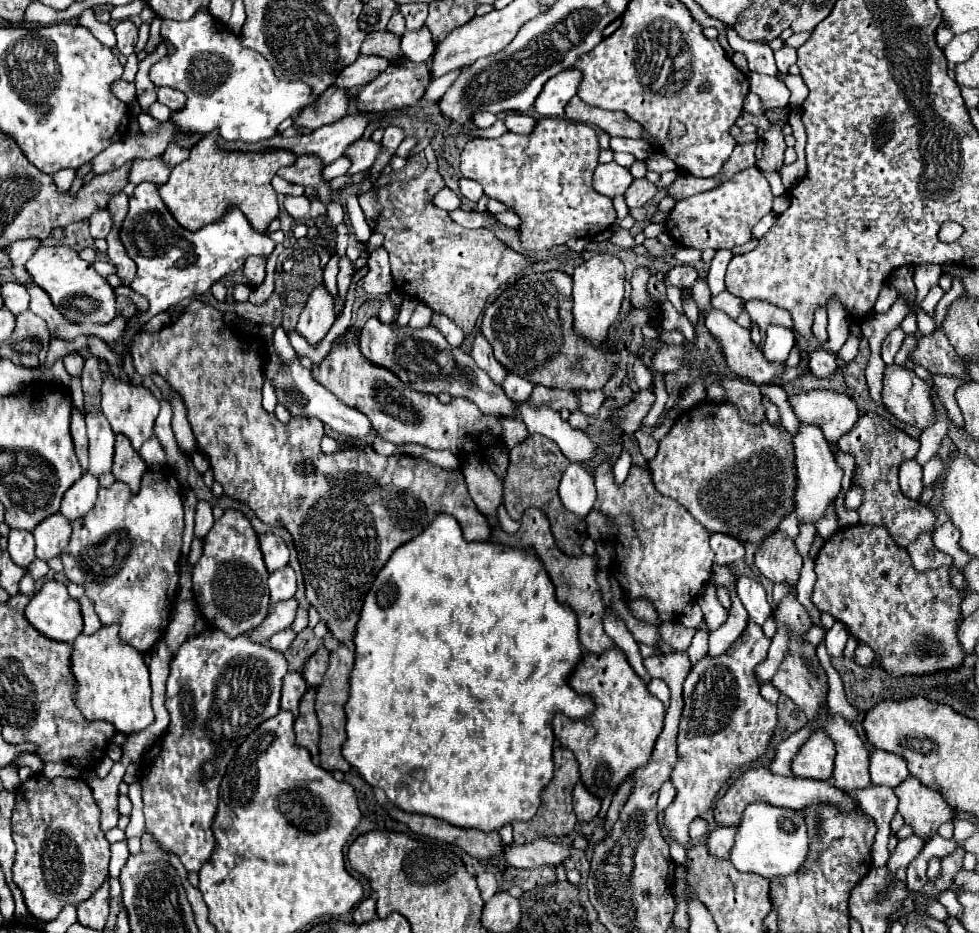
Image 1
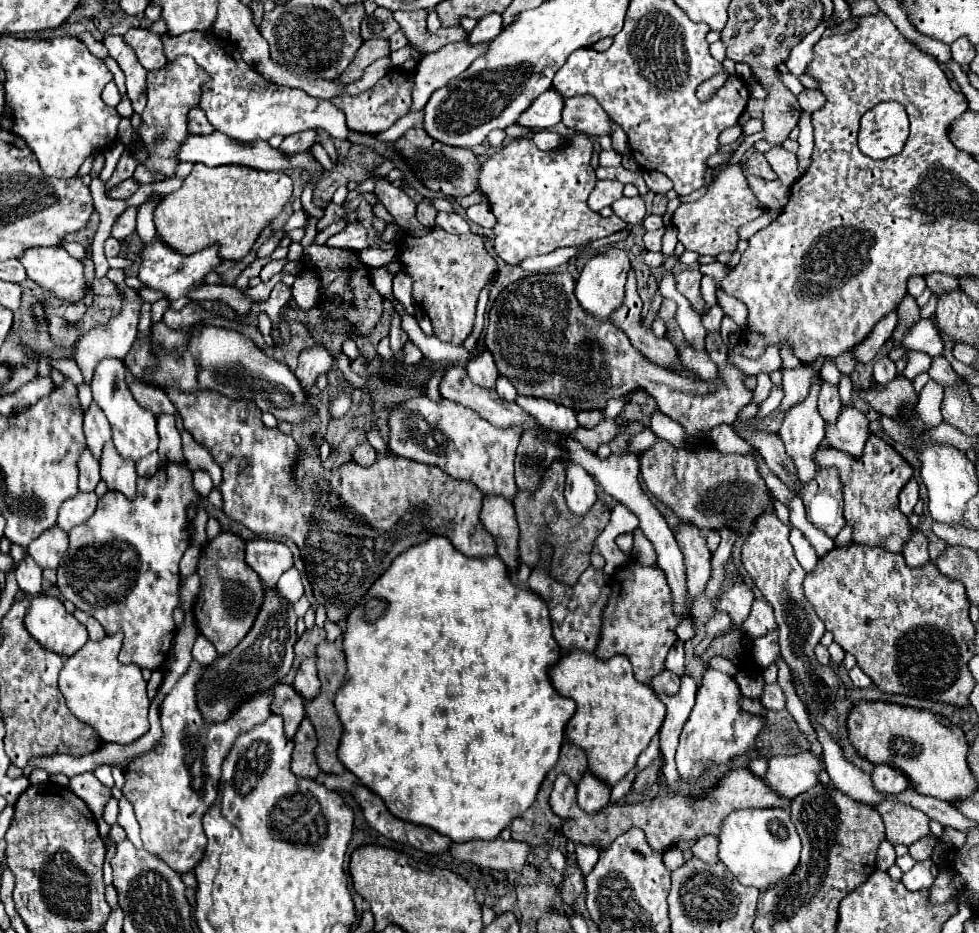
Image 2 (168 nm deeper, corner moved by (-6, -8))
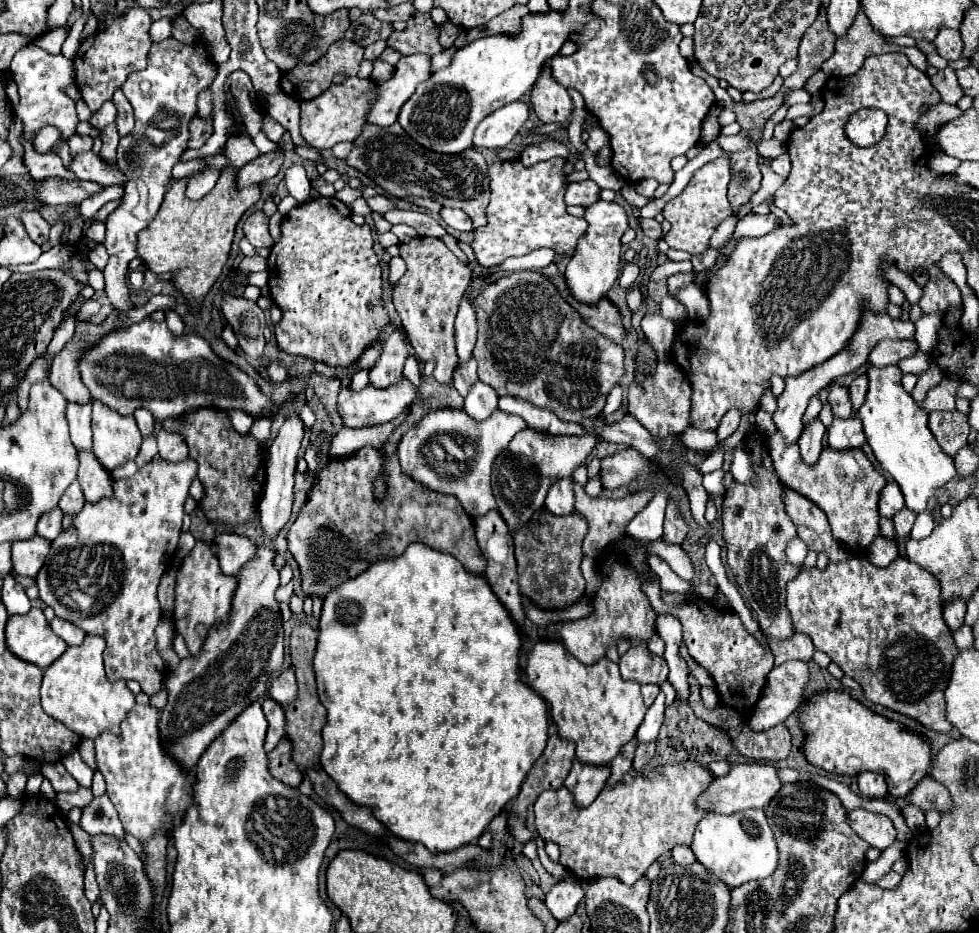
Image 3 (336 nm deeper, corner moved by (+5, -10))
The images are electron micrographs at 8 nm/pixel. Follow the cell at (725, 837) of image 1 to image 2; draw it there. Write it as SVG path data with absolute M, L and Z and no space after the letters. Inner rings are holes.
M705 835L699 837L697 843L693 845L693 855L703 859L705 863L719 863L719 839L715 835Z

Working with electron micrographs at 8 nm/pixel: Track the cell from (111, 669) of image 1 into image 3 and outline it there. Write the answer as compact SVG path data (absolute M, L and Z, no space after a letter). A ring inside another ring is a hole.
M86 635L84 643L78 647L68 647L48 669L44 669L42 679L42 709L56 721L64 723L74 733L96 739L102 731L120 733L120 723L134 707L134 695L124 681L110 683L104 673L102 651L106 641L96 635Z

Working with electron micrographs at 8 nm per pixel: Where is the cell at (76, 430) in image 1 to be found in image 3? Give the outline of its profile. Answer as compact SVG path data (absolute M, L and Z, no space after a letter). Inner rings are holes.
M78 481L72 483L64 491L64 495L60 497L58 507L64 511L64 515L78 515L82 511L82 507L84 507L84 495L82 495L82 489L80 489Z

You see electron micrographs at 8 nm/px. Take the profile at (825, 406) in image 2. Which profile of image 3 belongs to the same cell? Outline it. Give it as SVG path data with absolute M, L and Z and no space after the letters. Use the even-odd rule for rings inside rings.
M820 419L812 421L812 423L806 427L806 431L802 433L802 437L800 437L800 441L798 441L800 453L802 453L802 457L804 457L804 463L814 465L814 463L818 461L820 451L822 451L822 447L824 447L824 445L822 445L824 433L826 433L826 429L824 429L824 425L820 423Z

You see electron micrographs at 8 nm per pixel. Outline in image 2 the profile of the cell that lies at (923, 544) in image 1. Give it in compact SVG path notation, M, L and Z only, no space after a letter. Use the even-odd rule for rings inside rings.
M913 531L911 539L907 541L907 545L903 547L903 557L905 563L911 567L919 567L919 565L927 565L929 563L929 543L927 537L921 531Z

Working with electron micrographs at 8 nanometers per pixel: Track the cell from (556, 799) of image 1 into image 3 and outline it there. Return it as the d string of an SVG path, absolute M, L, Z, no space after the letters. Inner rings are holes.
M552 735L548 739L548 745L540 759L534 763L532 771L528 773L526 781L520 787L518 797L512 803L512 813L526 817L528 807L536 801L536 797L546 789L558 789L562 787L564 779L570 773L574 761L574 743L568 743L566 739L560 739L558 735Z

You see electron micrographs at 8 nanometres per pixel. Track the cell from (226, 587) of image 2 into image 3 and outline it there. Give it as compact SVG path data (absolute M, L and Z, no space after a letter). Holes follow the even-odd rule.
M198 541L194 549L184 557L176 577L176 603L174 603L174 629L184 637L190 655L198 655L202 643L212 625L224 621L232 607L232 595L236 591L236 579L228 577L218 567L218 557L210 545Z

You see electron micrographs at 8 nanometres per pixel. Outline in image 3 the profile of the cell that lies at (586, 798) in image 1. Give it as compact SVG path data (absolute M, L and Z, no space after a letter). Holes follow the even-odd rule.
M574 761L564 785L574 793L576 805L588 807L604 789L608 777L610 767L588 767L588 763Z

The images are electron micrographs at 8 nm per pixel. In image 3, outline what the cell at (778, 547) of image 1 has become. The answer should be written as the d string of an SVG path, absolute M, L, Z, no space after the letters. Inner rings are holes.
M752 427L740 447L750 455L754 481L748 485L736 483L724 495L722 525L728 547L728 565L736 575L736 583L754 611L760 629L774 639L788 639L794 633L794 627L784 605L784 595L786 583L800 573L800 567L788 563L784 549L796 537L796 527L784 511L784 485L772 467L772 457L768 455L768 437L758 427Z

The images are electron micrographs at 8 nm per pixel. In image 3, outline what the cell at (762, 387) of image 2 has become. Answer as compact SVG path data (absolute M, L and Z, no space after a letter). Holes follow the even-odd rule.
M730 409L730 411L724 415L724 419L720 421L718 429L716 429L718 443L724 441L726 437L730 437L730 435L738 429L738 425L740 425L740 411L738 411L738 409Z

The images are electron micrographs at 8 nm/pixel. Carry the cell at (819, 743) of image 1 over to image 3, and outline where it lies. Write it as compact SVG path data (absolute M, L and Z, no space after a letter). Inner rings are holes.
M744 763L744 765L732 765L728 775L714 779L708 789L704 791L704 795L700 795L700 799L696 801L696 807L710 811L710 813L736 813L736 811L744 811L744 809L766 809L770 799L776 795L776 791L782 787L778 775L776 775L776 767L770 765L758 765L758 763Z

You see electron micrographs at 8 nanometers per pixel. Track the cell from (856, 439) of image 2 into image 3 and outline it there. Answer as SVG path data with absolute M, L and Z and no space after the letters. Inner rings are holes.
M858 417L834 419L828 429L828 445L832 449L860 449L866 443L866 435Z

